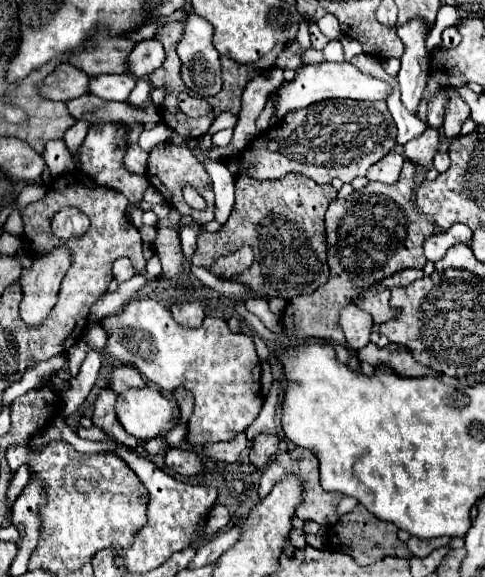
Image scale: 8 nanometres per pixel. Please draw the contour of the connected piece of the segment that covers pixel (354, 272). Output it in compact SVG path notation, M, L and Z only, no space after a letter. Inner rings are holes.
M404 161L400 179L396 185L384 185L384 183L368 183L360 191L352 191L346 199L336 199L330 203L326 211L326 237L328 237L328 265L330 265L330 279L326 285L318 287L312 295L300 295L288 301L284 313L282 313L282 325L288 339L306 339L306 337L322 337L332 343L346 345L344 333L338 325L338 313L352 303L366 287L402 271L408 267L422 269L426 263L424 255L424 241L434 233L434 223L430 223L428 217L420 217L414 221L414 173L416 173L414 161Z

